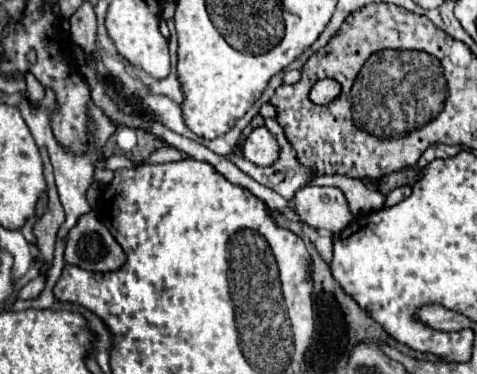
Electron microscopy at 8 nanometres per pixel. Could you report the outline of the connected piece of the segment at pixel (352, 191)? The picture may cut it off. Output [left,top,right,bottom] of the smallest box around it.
[309,174,385,216]

